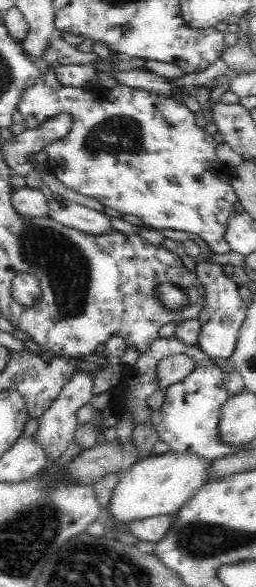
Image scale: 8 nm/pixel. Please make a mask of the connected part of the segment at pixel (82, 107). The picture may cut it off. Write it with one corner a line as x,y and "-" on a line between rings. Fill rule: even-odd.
49,66
49,69
37,79
37,83
34,83
31,87
25,88
25,91
21,95
21,99
19,100
17,109
19,109
19,113
23,115
23,122
25,123
26,130
37,129
37,127
41,127
47,119
51,119
51,117
55,117
55,115
61,115
61,113
66,113
72,120
67,135
44,145
44,152
47,154
47,169
50,170
50,172
53,173
53,175
55,175
65,187
69,187
69,189
73,189
73,191
77,191
77,193
85,197
96,199
104,206
104,208
113,209
121,215
129,214
133,215
133,217
138,217
153,229
178,230
188,232
189,234
196,234
203,239
203,241
209,246
209,249
214,253
229,253
232,251
229,243
226,243
225,235
229,217
234,213
234,203
238,201
238,198
236,197
232,186
230,170
223,168
217,160
215,149
217,149
218,143
215,142
213,134
209,134
207,130
203,128
200,116
189,110
184,102
169,97
153,95
144,89
132,88
125,84
115,85
113,89
108,89
98,85
89,89
89,91
87,91
84,86
65,86
65,84
62,84
61,80
57,78
55,66

